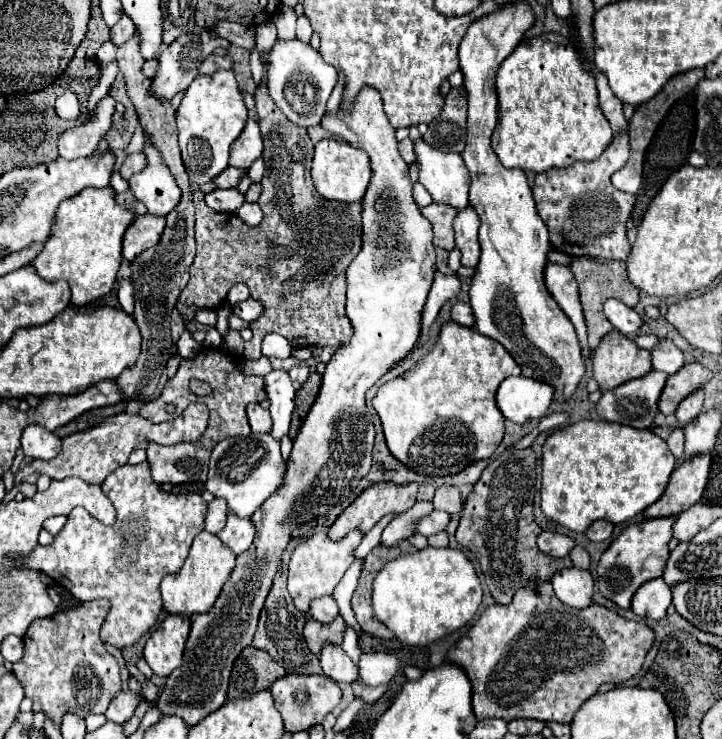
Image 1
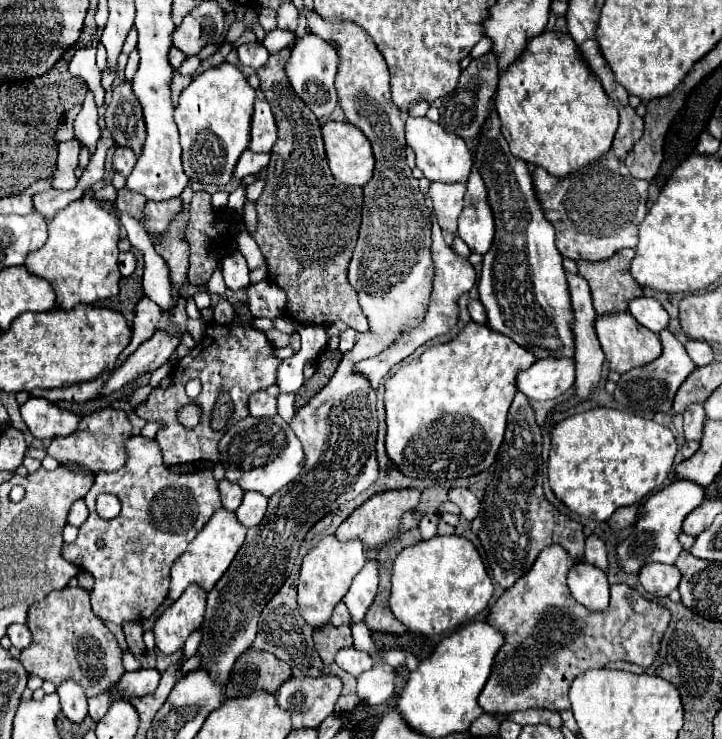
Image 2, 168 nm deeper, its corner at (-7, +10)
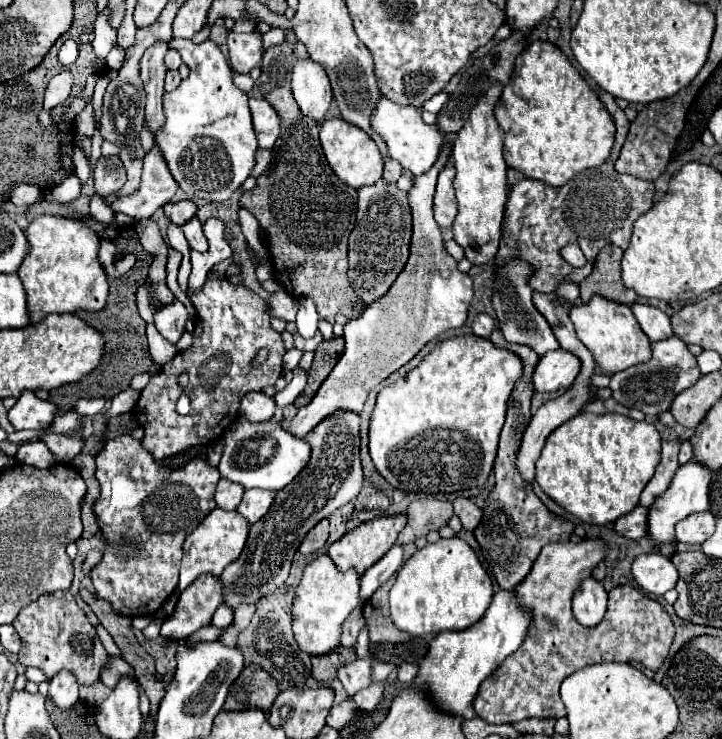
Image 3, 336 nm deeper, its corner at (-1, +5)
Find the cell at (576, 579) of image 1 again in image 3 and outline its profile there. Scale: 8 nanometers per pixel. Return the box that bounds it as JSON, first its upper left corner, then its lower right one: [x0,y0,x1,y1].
[572,577,606,625]

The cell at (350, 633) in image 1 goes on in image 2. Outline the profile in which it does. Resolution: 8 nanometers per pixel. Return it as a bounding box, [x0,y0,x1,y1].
[344,560,380,622]

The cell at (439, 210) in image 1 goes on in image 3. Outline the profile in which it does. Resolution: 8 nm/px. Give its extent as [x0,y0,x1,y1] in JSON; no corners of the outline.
[434,163,456,227]

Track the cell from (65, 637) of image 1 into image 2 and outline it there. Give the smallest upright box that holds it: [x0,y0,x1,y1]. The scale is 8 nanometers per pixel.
[20,586,126,698]

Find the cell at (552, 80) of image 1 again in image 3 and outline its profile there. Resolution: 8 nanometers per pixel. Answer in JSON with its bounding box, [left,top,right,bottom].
[496,41,614,187]

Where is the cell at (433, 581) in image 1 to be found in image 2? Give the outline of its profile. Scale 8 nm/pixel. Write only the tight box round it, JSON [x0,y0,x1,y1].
[390,536,494,634]

